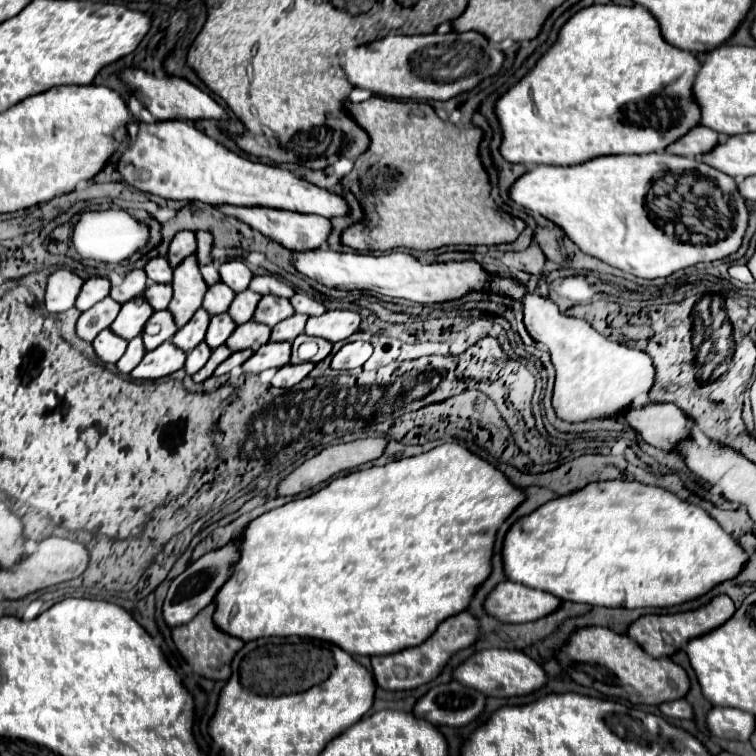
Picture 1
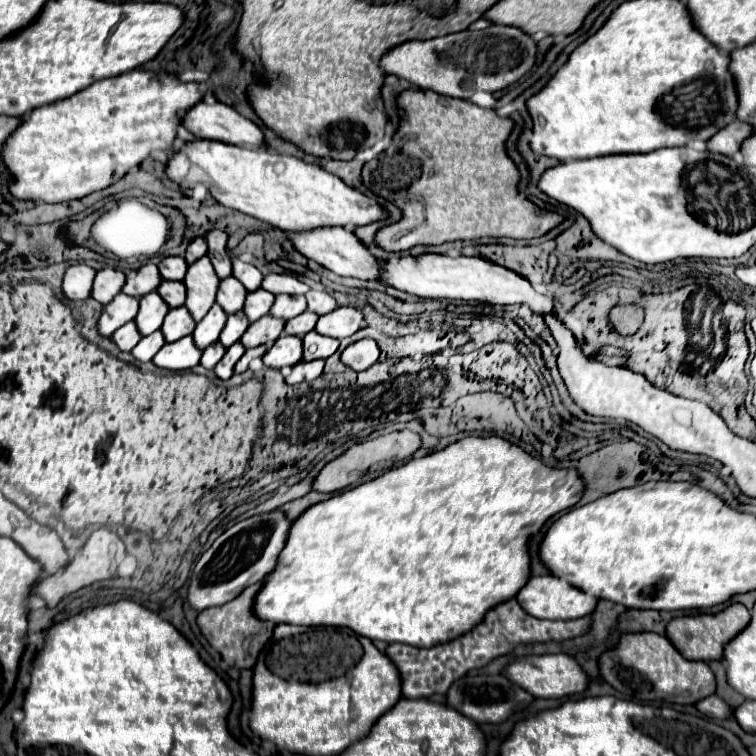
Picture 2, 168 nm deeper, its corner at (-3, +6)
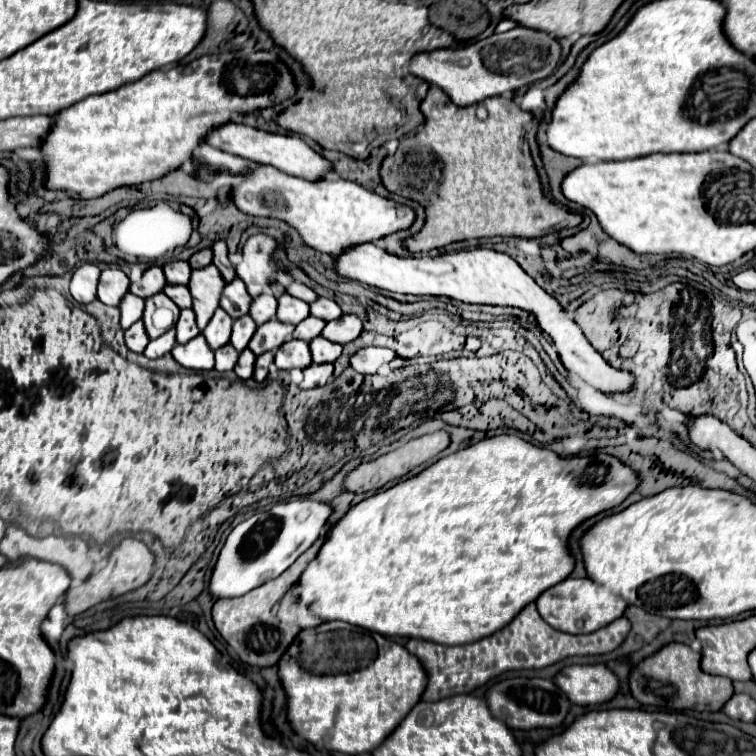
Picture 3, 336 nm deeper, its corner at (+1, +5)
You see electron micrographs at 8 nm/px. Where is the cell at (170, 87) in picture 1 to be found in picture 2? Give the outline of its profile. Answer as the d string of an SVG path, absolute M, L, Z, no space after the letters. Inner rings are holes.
M200 100L180 114L180 122L196 138L220 140L236 146L262 146L264 140L260 128L252 120L222 102L210 104Z

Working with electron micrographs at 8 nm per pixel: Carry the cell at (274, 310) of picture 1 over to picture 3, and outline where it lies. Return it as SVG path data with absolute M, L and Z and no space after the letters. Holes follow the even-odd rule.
M288 293L278 299L278 315L276 317L282 323L296 325L296 323L304 321L308 315L310 315L310 305L308 303L300 301L300 299L296 299L296 297L288 295Z

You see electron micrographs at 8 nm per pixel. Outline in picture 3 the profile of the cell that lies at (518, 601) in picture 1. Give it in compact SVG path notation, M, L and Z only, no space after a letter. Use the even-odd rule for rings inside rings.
M566 579L560 585L544 591L544 595L540 595L536 601L536 607L540 609L544 621L548 621L548 625L554 629L564 633L594 633L610 625L614 619L620 619L628 607L628 601L592 579Z

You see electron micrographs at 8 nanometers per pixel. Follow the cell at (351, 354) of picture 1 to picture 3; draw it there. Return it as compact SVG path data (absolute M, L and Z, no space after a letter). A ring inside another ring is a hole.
M364 347L360 349L352 359L350 365L358 373L376 373L382 363L388 363L396 357L392 349L382 349L382 347Z

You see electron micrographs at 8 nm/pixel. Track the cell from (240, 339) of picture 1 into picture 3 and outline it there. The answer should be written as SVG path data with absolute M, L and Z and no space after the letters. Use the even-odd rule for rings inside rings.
M272 319L258 327L256 337L252 337L248 349L256 355L262 355L266 351L276 351L286 339L292 337L292 331L294 331L294 325L286 325L278 319Z

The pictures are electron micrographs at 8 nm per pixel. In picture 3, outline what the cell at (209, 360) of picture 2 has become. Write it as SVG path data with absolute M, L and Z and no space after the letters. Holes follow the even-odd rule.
M224 345L216 351L216 371L232 371L234 365L238 363L240 353L232 345Z

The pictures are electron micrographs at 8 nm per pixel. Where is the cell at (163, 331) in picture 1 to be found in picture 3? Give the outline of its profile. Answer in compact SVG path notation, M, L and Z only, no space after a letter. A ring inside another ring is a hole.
M182 309L180 319L176 323L176 339L178 343L188 343L190 339L194 339L198 335L198 327L196 327L196 319L192 309Z

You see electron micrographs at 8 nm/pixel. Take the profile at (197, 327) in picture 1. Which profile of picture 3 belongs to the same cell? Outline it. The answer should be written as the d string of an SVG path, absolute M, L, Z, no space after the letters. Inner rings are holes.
M216 309L214 317L210 319L208 327L202 333L208 341L208 345L212 345L212 349L220 349L222 345L226 345L230 341L232 323L234 323L232 317L224 309Z

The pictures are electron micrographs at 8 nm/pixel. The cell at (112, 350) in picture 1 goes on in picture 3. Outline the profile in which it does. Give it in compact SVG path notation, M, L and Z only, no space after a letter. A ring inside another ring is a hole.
M142 321L134 323L134 325L124 333L124 339L126 339L128 349L132 349L134 353L144 353L146 345L148 345L148 341L150 341L150 337L148 337Z

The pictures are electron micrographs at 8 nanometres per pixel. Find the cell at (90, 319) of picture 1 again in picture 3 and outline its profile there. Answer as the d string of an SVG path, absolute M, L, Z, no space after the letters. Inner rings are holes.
M128 293L124 297L124 301L120 303L120 313L122 313L122 329L128 329L130 325L134 325L136 321L142 319L142 313L144 313L144 299L142 297L136 297L132 293Z

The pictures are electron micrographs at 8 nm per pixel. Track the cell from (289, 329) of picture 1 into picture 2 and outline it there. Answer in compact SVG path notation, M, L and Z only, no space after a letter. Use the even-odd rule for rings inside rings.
M306 310L306 312L302 312L300 316L286 320L286 326L284 326L282 334L292 334L292 336L300 336L300 338L302 338L302 336L308 334L310 330L314 330L316 320L318 320L318 314Z

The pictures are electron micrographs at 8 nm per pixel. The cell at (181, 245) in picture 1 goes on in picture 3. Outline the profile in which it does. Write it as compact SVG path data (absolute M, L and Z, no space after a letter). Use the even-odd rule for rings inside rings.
M202 249L202 251L198 251L198 253L194 253L192 255L192 259L190 259L190 267L192 269L202 269L202 267L206 267L206 265L210 265L212 263L212 249Z

